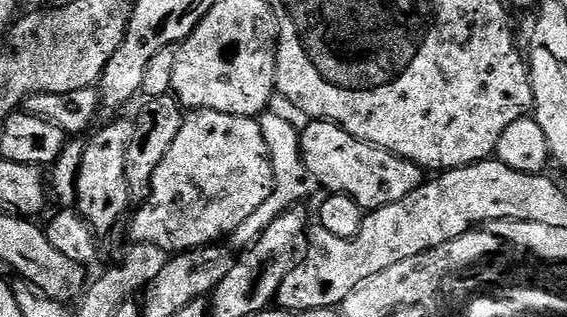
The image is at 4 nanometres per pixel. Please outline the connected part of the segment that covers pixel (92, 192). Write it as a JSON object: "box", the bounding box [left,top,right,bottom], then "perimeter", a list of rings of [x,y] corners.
{"box":[73,119,133,233],"perimeter":[[[130,119],[115,120],[107,124],[95,137],[86,141],[79,173],[73,193],[77,211],[96,233],[107,232],[123,216],[127,203],[133,200],[131,188],[125,178],[125,154],[133,138],[133,123]]]}

